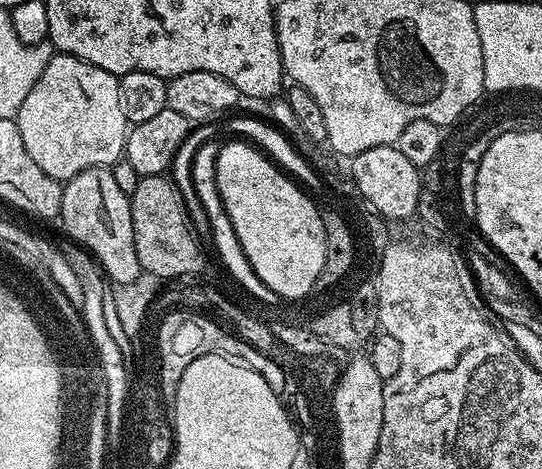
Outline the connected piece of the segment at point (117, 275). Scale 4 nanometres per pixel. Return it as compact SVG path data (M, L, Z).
M95 166L86 172L78 172L70 181L63 183L62 208L60 209L59 225L64 225L64 230L69 239L84 247L89 255L98 263L105 275L113 278L113 283L133 282L139 278L142 271L138 252L134 248L134 220L132 219L132 204L129 195L114 184L111 169Z

